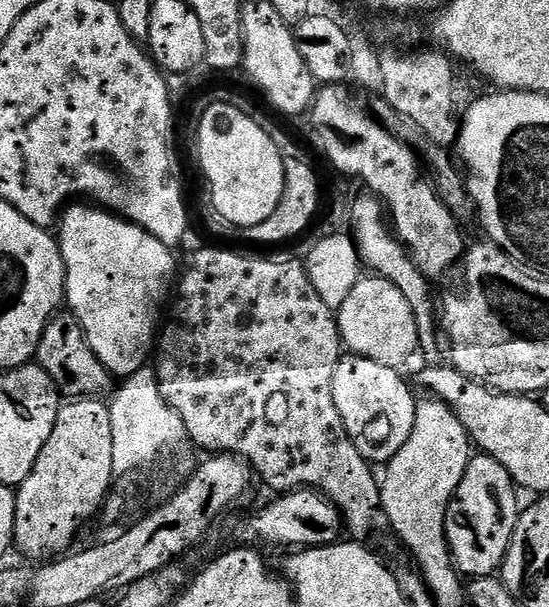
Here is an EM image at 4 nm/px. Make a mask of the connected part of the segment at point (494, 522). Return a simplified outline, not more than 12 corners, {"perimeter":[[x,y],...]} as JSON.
{"perimeter":[[476,455],[445,535],[465,578],[504,564],[522,512],[512,476]]}

